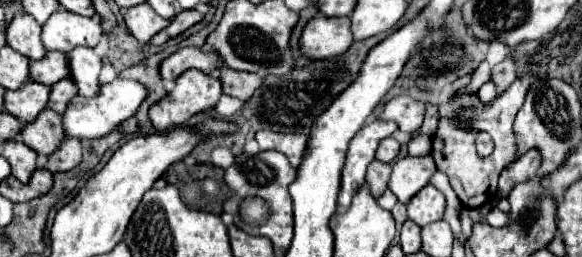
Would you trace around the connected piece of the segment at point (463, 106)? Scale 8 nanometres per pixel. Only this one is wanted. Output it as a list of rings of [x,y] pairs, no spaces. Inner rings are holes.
[[[516,80],[502,96],[492,100],[490,104],[480,104],[476,96],[456,96],[444,104],[438,106],[440,112],[440,124],[438,130],[432,138],[432,158],[438,166],[440,172],[448,174],[452,190],[460,198],[460,202],[466,208],[480,208],[482,204],[488,204],[496,192],[498,192],[498,176],[500,172],[512,162],[516,154],[516,144],[514,144],[514,132],[512,132],[512,122],[524,104],[526,98],[526,84],[522,80]],[[478,132],[488,132],[494,140],[494,152],[488,158],[480,158],[476,154],[474,138]]]

